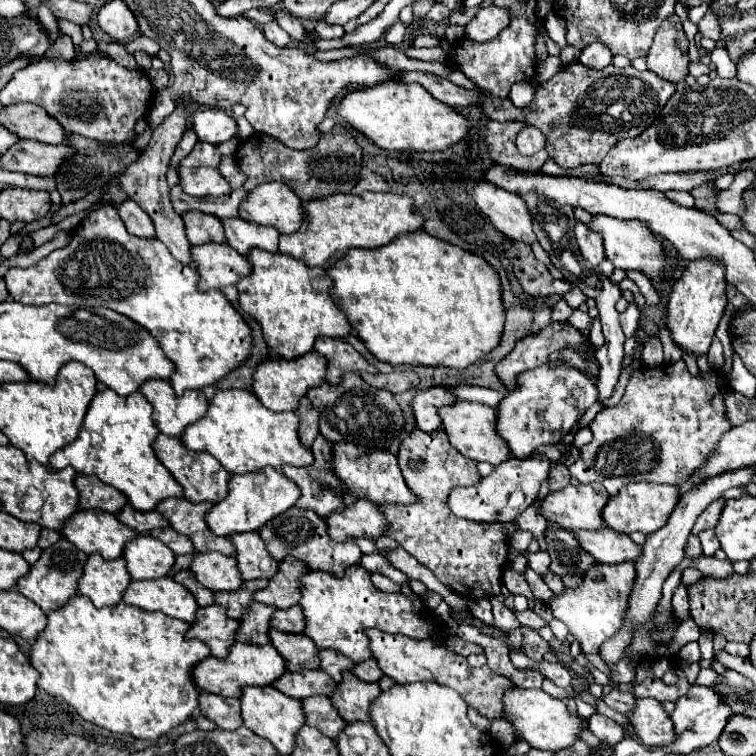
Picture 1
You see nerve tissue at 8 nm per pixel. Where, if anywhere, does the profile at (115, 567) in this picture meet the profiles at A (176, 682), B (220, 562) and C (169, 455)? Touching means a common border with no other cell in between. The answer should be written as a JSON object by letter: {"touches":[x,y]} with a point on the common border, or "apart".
{"A":{"touches":[95,605]},"B":"apart","C":"apart"}

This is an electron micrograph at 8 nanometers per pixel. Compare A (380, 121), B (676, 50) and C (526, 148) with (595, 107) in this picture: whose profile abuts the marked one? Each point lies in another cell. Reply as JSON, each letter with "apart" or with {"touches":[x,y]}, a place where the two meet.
{"A":{"touches":[429,93]},"B":{"touches":[661,76]},"C":{"touches":[542,132]}}

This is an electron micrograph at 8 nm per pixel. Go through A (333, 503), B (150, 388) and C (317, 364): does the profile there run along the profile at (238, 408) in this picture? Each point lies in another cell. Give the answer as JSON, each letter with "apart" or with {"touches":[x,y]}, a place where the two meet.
{"A":{"touches":[301,466]},"B":{"touches":[197,420]},"C":{"touches":[268,407]}}

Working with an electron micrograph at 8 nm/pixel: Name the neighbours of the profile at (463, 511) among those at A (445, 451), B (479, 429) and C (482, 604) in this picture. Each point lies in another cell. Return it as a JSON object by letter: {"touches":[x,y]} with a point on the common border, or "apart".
{"A":{"touches":[464,517]},"B":{"touches":[503,461]},"C":"apart"}

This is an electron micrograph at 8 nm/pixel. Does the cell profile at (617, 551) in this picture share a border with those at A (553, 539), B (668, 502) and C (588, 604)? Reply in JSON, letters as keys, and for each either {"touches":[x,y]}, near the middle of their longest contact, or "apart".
{"A":{"touches":[583,547]},"B":{"touches":[617,531]},"C":{"touches":[616,563]}}

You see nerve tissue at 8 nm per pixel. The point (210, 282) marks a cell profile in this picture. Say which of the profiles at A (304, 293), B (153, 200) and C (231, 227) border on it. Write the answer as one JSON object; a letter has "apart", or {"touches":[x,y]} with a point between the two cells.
{"A":{"touches":[248,275]},"B":{"touches":[191,256]},"C":{"touches":[236,250]}}

